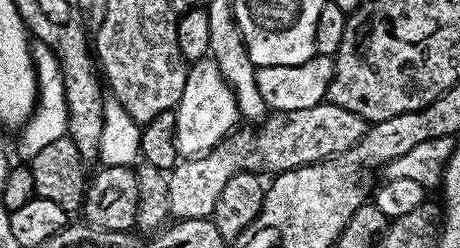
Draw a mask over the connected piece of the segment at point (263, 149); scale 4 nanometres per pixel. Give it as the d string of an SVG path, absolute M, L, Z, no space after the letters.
M327 101L310 109L277 111L269 114L257 127L260 127L257 131L233 130L214 149L195 157L181 158L177 162L168 175L168 213L173 220L209 218L218 201L218 193L222 193L222 189L226 189L226 181L238 173L279 173L298 169L302 165L320 163L323 159L350 150L366 130L365 121L358 117L358 113L350 113L350 109L342 109L342 105Z

